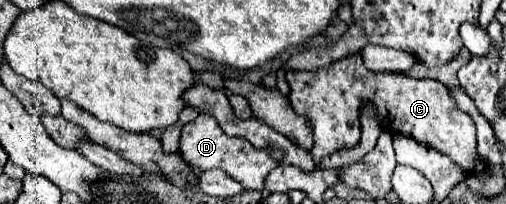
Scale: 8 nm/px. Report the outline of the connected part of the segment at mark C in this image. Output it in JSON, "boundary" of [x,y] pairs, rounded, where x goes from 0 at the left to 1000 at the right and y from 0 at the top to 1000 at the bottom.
{"boundary":[[[700,260],[648,338],[628,348],[569,348],[573,417],[573,515],[577,534],[613,593],[621,711],[613,760],[632,828],[632,789],[656,760],[668,730],[692,730],[708,711],[711,632],[711,534],[723,505],[735,505],[747,593],[759,632],[771,632],[775,662],[814,672],[826,701],[838,701],[877,760],[885,760],[901,809],[909,809],[921,858],[949,868],[960,848],[960,789],[941,740],[941,613],[925,554],[901,534],[897,495],[885,466],[885,426],[854,387],[818,387],[798,377],[794,358],[739,358],[719,328],[715,270]]]}

